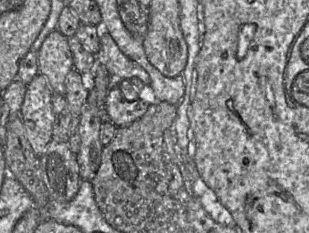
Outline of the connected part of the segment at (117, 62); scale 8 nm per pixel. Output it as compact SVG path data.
M98 27L100 49L95 54L96 60L104 65L112 78L113 85L117 85L123 79L136 77L144 85L150 85L147 72L136 62L121 52L111 35L101 27Z

